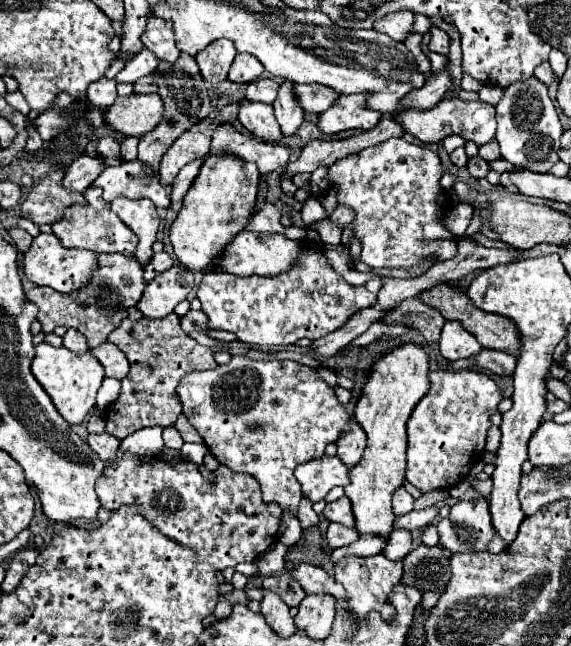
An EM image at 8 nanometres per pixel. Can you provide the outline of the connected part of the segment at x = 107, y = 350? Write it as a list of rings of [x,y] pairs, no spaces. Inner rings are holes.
[[[104,342],[98,348],[90,348],[90,354],[104,366],[108,378],[122,380],[130,370],[130,364],[128,364],[126,356],[122,354],[122,350],[118,350],[118,346],[114,346],[110,342]]]

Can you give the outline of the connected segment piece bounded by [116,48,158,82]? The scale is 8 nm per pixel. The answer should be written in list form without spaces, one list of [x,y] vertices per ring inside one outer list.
[[[144,48],[140,54],[128,60],[126,66],[116,74],[116,82],[136,82],[138,78],[152,74],[156,66],[158,66],[158,58],[148,48]]]

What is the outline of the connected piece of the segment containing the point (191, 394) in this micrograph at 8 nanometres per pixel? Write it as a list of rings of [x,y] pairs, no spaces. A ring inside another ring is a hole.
[[[232,356],[226,366],[186,374],[178,384],[176,394],[182,404],[182,414],[202,436],[212,456],[234,472],[252,474],[262,486],[262,500],[278,504],[284,512],[294,516],[298,514],[298,504],[302,500],[294,468],[320,458],[324,448],[336,442],[348,430],[348,422],[352,420],[346,408],[338,402],[334,390],[318,376],[318,372],[294,360],[256,362],[246,356]]]

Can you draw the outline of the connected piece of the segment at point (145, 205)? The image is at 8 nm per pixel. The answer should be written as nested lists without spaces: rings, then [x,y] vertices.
[[[116,198],[112,202],[112,210],[120,216],[120,220],[138,236],[138,246],[134,250],[134,258],[146,266],[152,258],[152,244],[156,242],[158,232],[158,212],[156,206],[148,200],[128,200]]]

